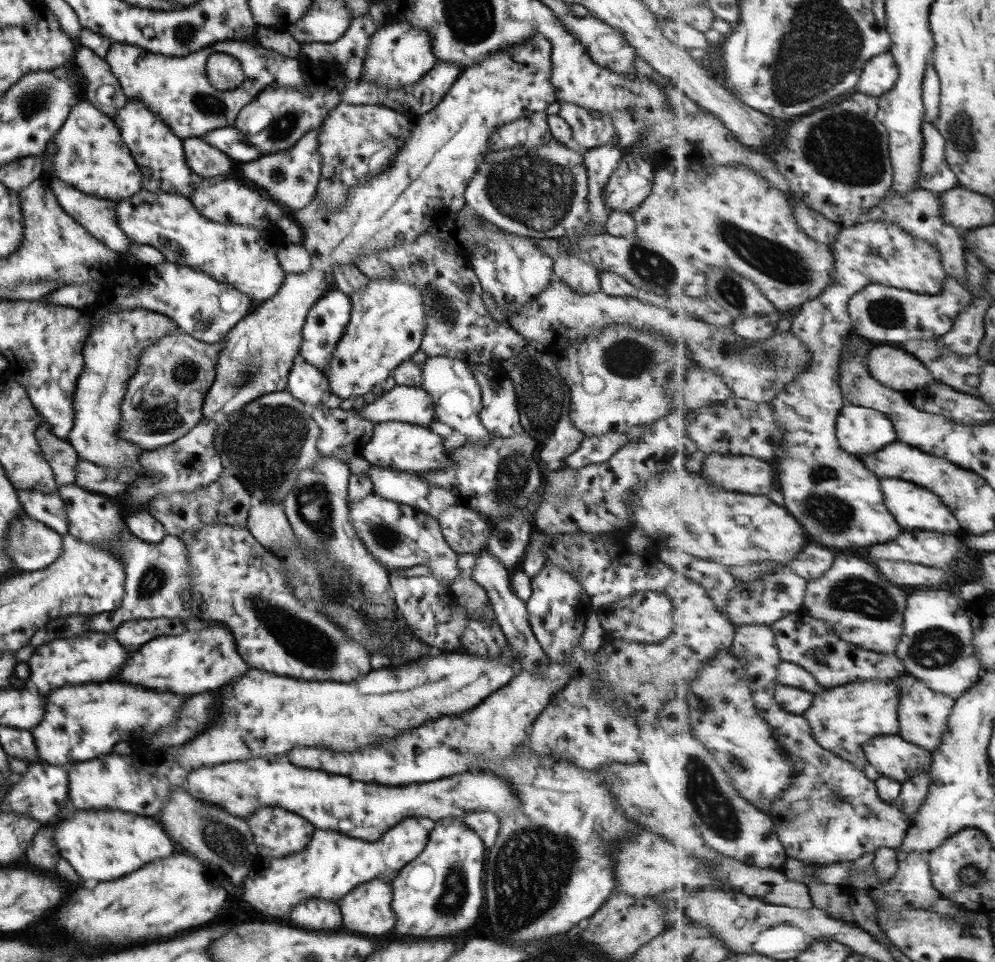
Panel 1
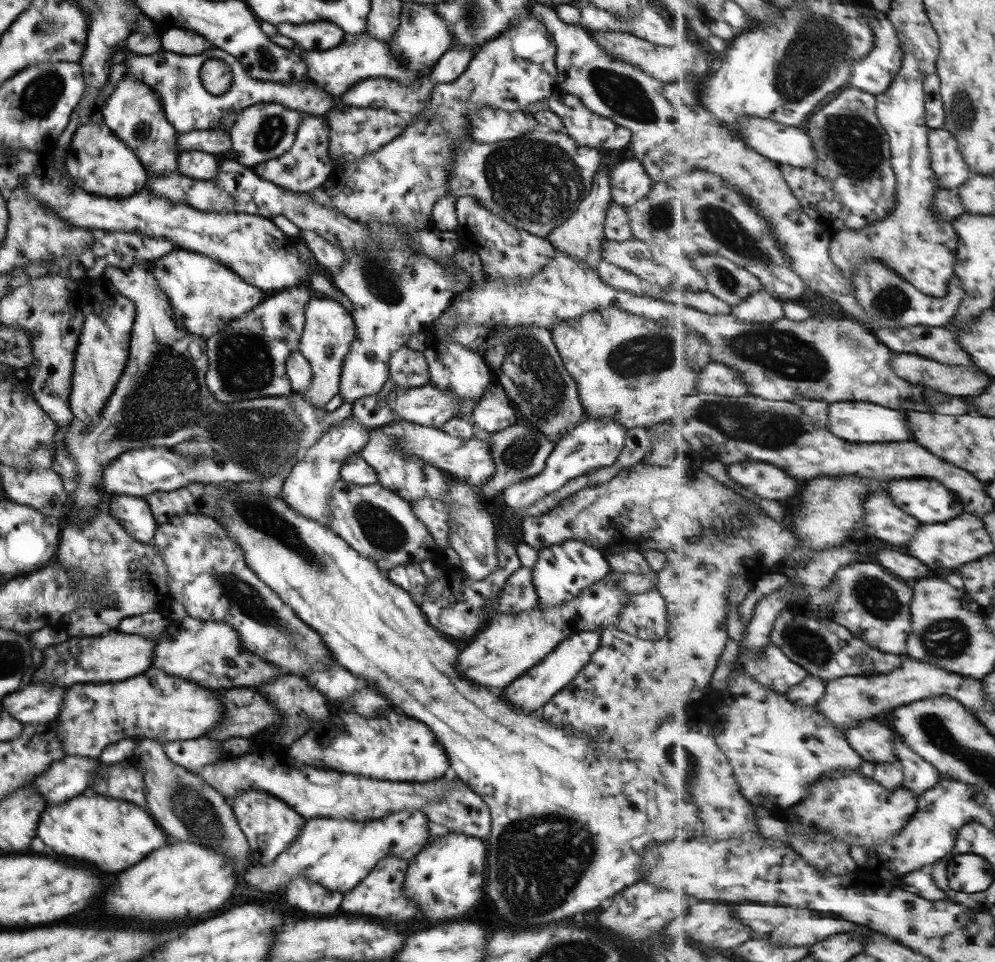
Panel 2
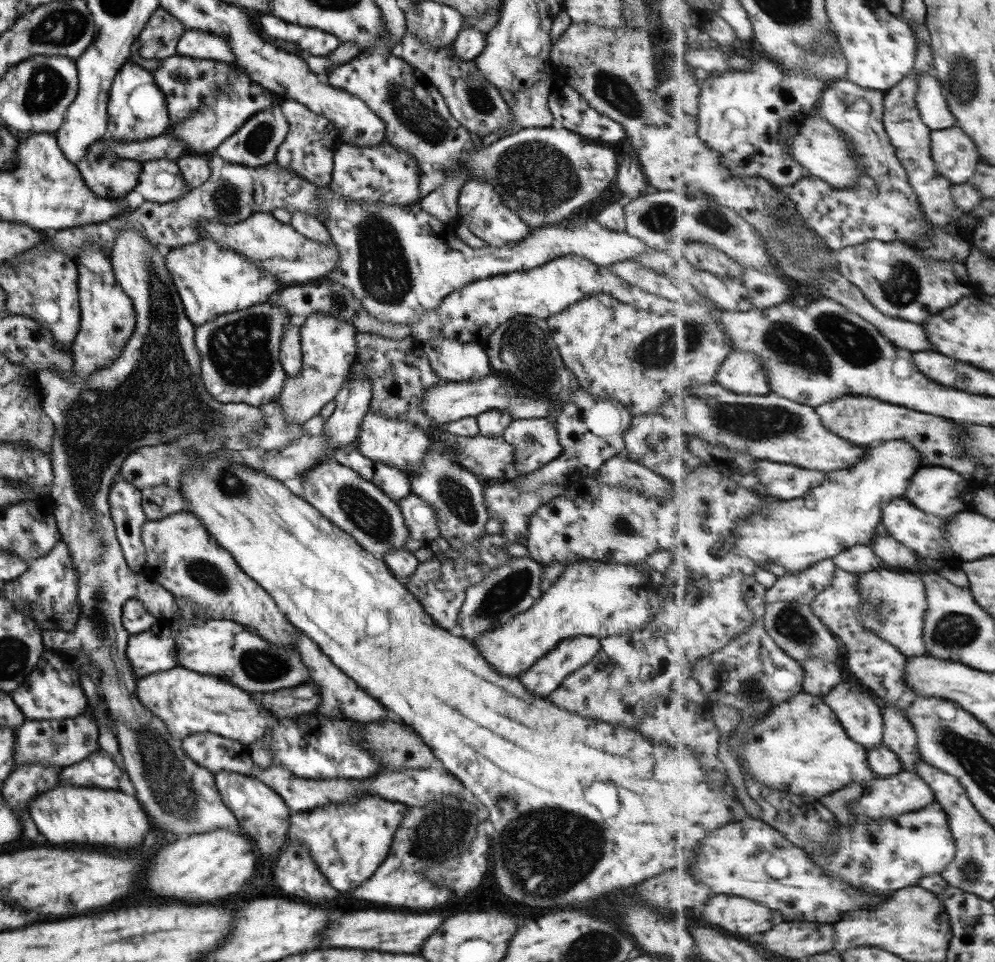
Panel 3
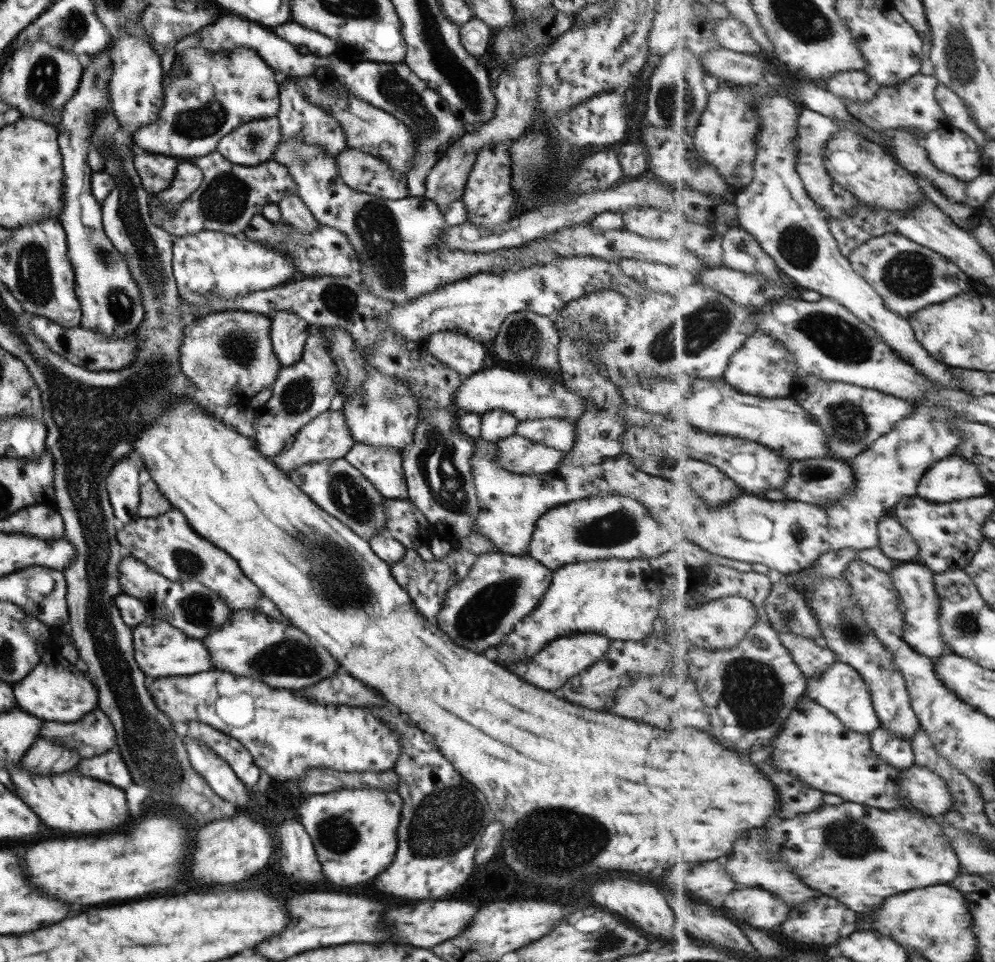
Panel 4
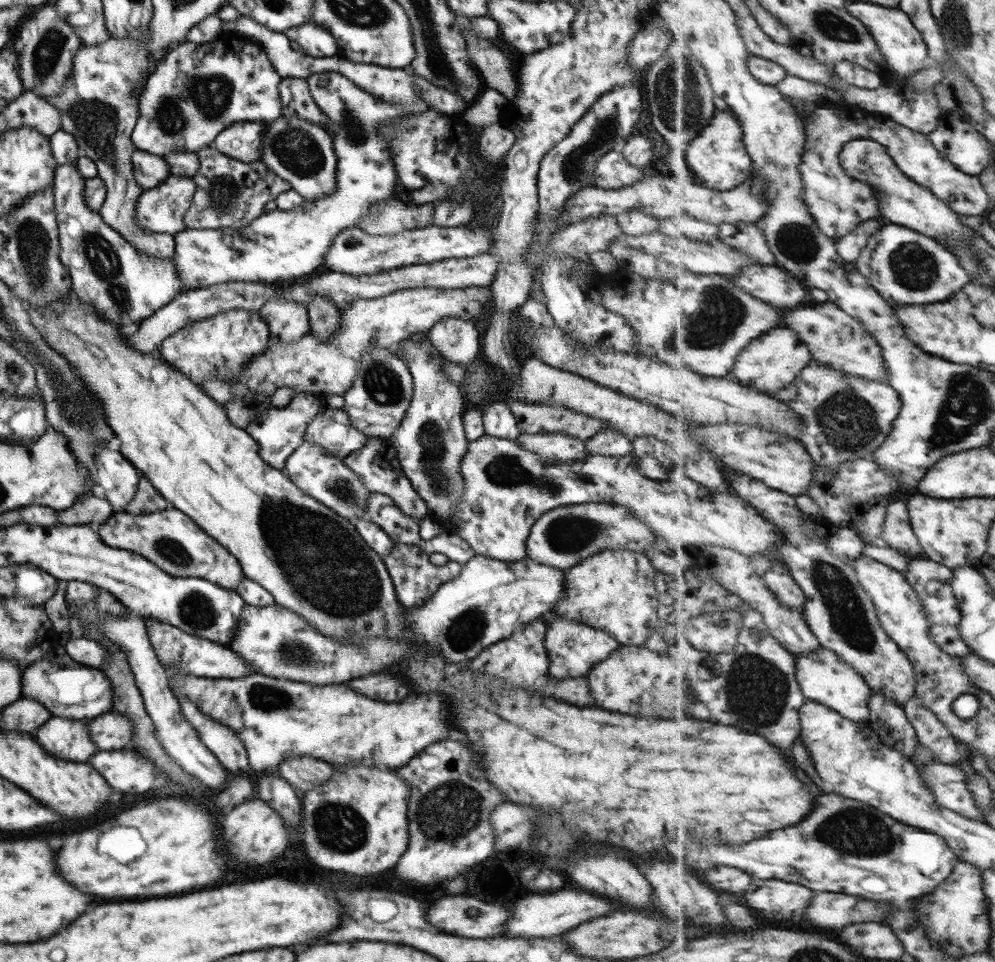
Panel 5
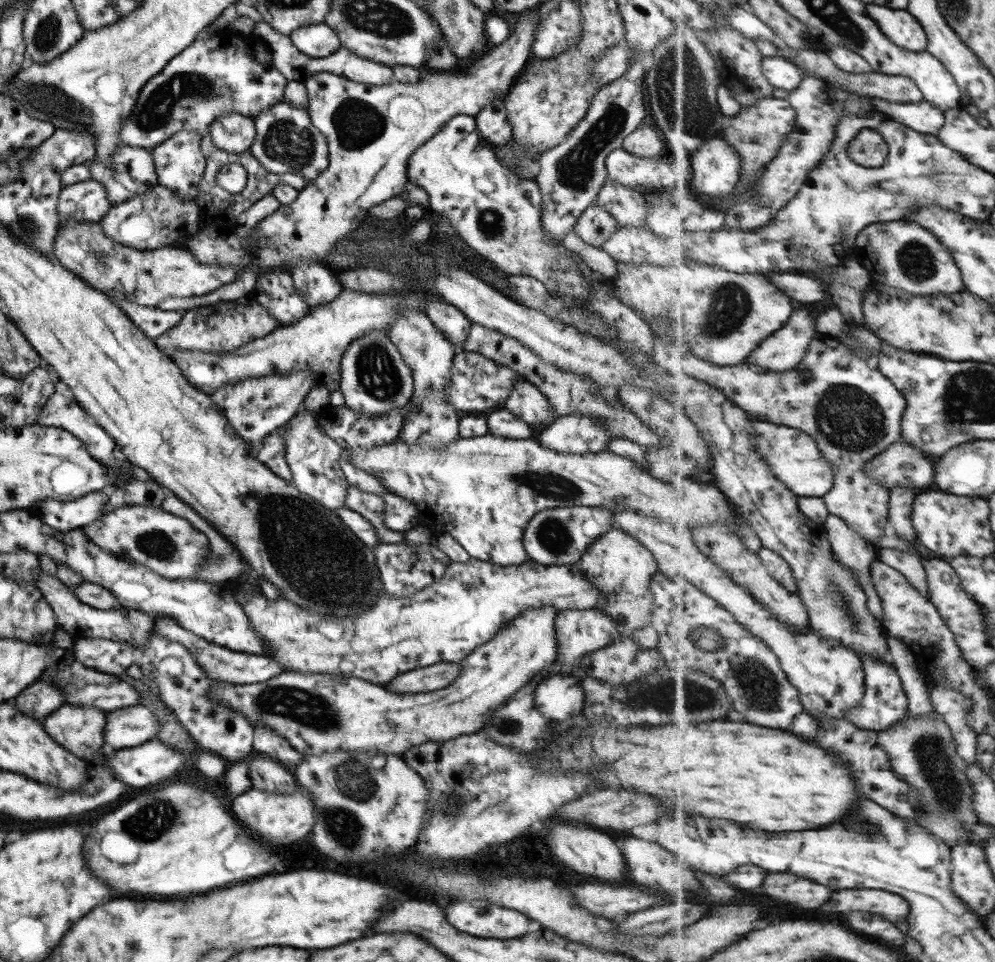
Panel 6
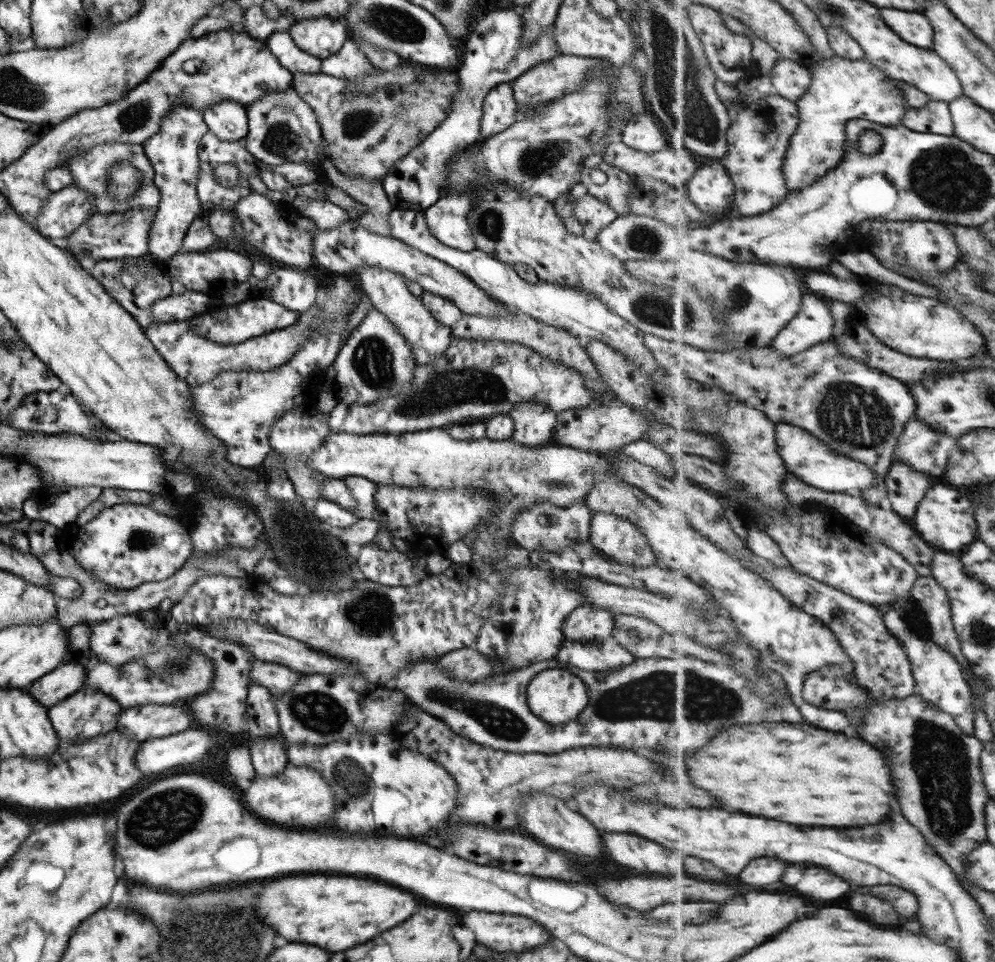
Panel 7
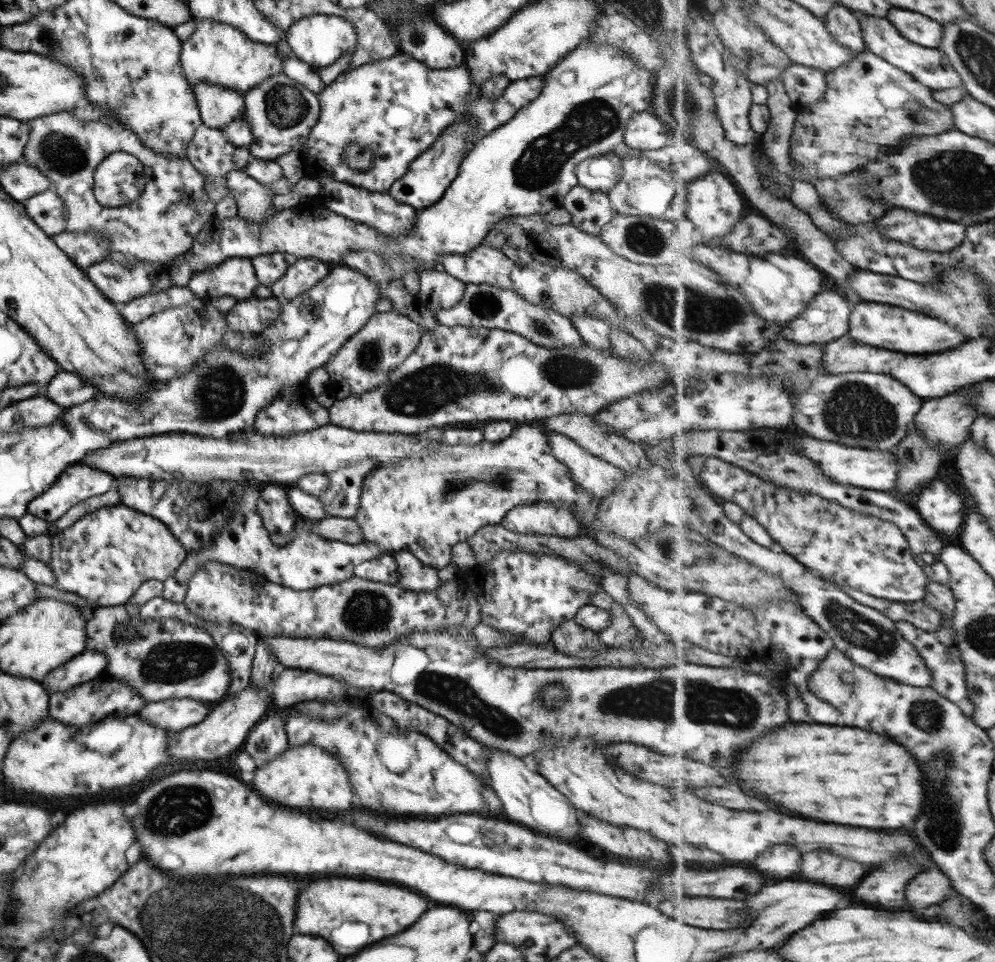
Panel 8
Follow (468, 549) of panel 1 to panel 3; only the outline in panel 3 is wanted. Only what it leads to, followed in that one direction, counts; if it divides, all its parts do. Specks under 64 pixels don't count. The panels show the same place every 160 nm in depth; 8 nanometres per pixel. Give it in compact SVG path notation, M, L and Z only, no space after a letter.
M409 494L396 504L408 530L405 550L413 552L427 546L434 538L440 536L434 510L421 498Z

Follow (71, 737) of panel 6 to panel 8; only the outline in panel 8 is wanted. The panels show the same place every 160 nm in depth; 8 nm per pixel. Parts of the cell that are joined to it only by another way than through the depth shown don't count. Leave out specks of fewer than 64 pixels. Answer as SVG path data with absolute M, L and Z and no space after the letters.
M102 671L93 680L78 684L69 690L63 692L53 692L48 695L48 718L59 721L65 725L82 727L84 724L90 726L91 722L95 723L104 717L123 717L134 714L142 706L147 703L144 701L130 686L117 682L110 678L110 676Z

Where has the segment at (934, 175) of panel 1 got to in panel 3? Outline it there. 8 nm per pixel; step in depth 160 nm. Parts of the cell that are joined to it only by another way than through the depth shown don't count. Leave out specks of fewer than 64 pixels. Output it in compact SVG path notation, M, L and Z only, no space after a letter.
M959 126L932 130L932 154L938 171L953 185L969 183L978 172L977 146Z

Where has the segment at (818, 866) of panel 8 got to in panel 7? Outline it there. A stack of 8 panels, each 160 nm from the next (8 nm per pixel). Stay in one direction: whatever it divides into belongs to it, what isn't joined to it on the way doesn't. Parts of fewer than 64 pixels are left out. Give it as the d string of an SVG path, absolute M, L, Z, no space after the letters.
M789 866L783 874L783 884L815 902L831 902L851 890L843 878L815 866Z

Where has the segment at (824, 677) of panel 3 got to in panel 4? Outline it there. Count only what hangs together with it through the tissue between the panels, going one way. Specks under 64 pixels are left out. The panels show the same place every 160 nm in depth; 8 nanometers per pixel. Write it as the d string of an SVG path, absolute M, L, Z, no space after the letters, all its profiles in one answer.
M779 632L783 646L794 655L794 661L808 678L827 672L838 660L824 643L792 632Z

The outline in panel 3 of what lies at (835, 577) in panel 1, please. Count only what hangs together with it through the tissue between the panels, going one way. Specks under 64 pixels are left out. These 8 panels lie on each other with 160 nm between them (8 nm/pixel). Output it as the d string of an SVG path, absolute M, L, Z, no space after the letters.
M879 568L866 573L858 573L862 603L860 621L865 628L884 638L893 647L907 656L927 655L925 641L926 612L930 608L927 602L925 578L922 572Z

